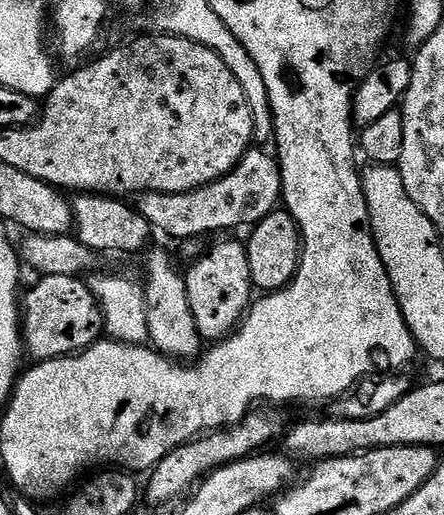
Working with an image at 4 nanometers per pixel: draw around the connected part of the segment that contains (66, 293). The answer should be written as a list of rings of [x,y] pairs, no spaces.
[[[44,275],[38,281],[40,283],[21,299],[23,346],[30,358],[32,355],[32,360],[65,359],[100,342],[105,331],[103,310],[82,278],[74,275]]]

